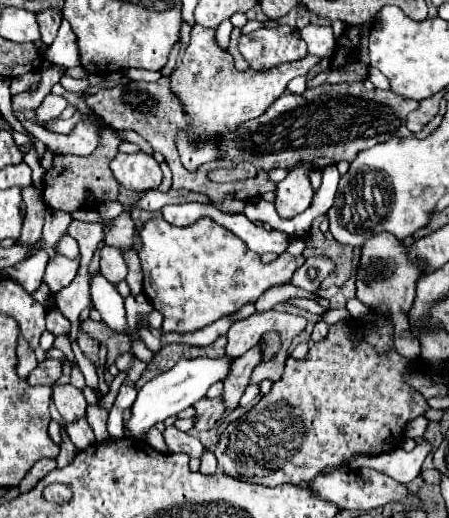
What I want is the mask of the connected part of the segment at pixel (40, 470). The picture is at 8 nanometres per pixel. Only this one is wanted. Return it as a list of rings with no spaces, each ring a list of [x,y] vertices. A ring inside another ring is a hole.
[[[39,460],[39,464],[35,464],[35,468],[31,468],[31,472],[21,480],[19,484],[19,492],[29,492],[43,476],[47,476],[51,470],[55,468],[55,460]]]

